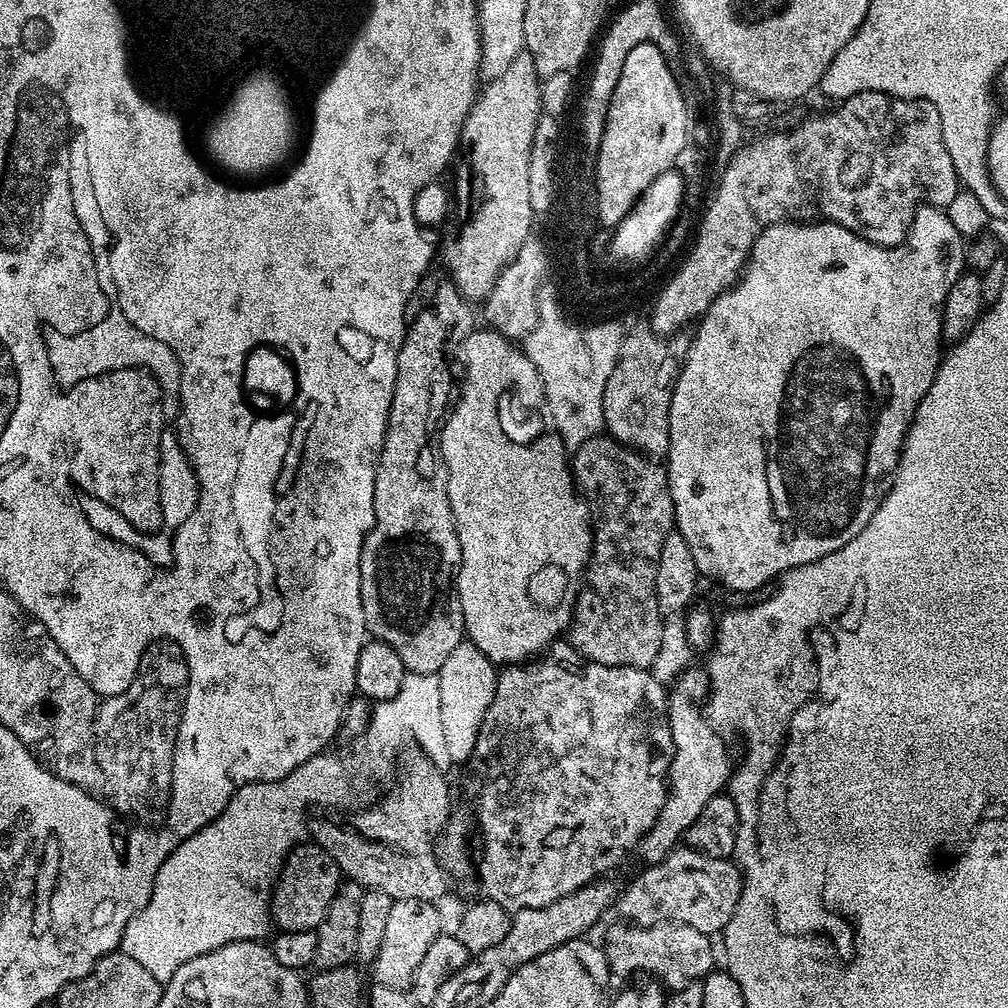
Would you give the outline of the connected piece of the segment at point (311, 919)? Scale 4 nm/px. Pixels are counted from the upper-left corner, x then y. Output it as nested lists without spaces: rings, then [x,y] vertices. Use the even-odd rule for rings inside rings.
[[[315,842],[297,844],[284,859],[284,867],[274,881],[270,897],[271,923],[281,932],[310,932],[319,928],[341,883],[340,868],[324,848]]]

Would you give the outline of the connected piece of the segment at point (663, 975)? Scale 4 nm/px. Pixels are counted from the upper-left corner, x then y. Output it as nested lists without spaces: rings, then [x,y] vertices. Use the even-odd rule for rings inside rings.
[[[620,922],[617,925],[602,940],[608,967],[615,975],[616,972],[620,976],[628,976],[631,972],[650,972],[646,974],[655,974],[669,989],[683,990],[692,981],[703,981],[713,971],[713,941],[690,926],[667,922],[647,926],[629,926]]]

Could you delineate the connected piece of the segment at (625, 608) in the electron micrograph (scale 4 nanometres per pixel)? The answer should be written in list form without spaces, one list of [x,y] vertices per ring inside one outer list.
[[[607,434],[591,436],[582,446],[575,449],[570,456],[570,467],[576,491],[585,507],[588,508],[588,519],[592,521],[592,559],[588,561],[588,567],[582,573],[582,583],[575,593],[576,605],[570,608],[570,643],[585,660],[593,660],[606,666],[622,666],[623,668],[651,669],[654,658],[658,658],[658,650],[662,646],[662,634],[665,621],[658,610],[658,594],[656,593],[656,579],[658,578],[658,554],[662,554],[662,542],[666,542],[666,534],[674,530],[676,523],[676,511],[668,485],[668,474],[663,463],[655,459],[640,455],[623,447],[619,442]]]

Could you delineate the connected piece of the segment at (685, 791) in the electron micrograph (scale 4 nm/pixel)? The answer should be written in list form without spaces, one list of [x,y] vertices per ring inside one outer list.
[[[692,688],[671,689],[668,699],[668,721],[672,735],[672,761],[668,767],[664,805],[650,831],[644,833],[638,848],[644,855],[644,864],[651,866],[665,860],[672,849],[687,837],[688,828],[696,824],[698,814],[706,810],[710,798],[721,795],[729,787],[734,771],[734,760],[728,757],[728,748],[720,744],[720,736],[707,719],[688,720],[688,707],[696,692]]]

